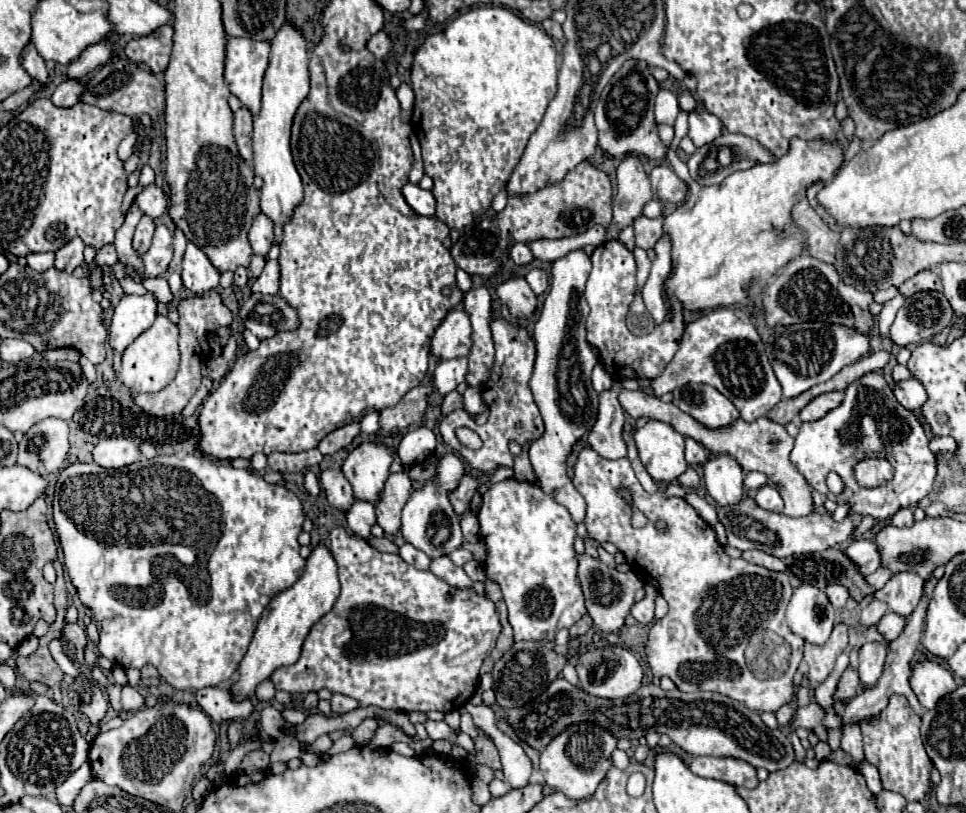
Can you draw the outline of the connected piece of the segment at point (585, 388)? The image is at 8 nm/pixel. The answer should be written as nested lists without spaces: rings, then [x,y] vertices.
[[[581,249],[557,259],[551,267],[551,289],[545,299],[541,317],[535,323],[537,359],[529,381],[529,389],[545,421],[545,433],[531,443],[529,459],[541,489],[557,503],[565,505],[575,523],[585,521],[585,499],[567,477],[567,457],[577,439],[585,437],[597,419],[599,395],[591,387],[591,369],[597,365],[593,351],[585,339],[585,317],[589,305],[583,301],[583,289],[589,277],[591,257]]]

